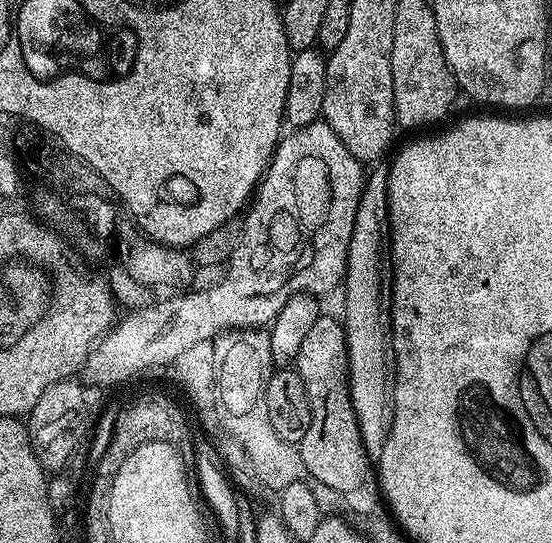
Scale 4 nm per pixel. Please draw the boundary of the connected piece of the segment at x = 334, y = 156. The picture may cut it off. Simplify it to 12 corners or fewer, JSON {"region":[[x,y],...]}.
{"region":[[288,131],[216,284],[143,314],[143,362],[262,329],[347,275],[364,161]]}

